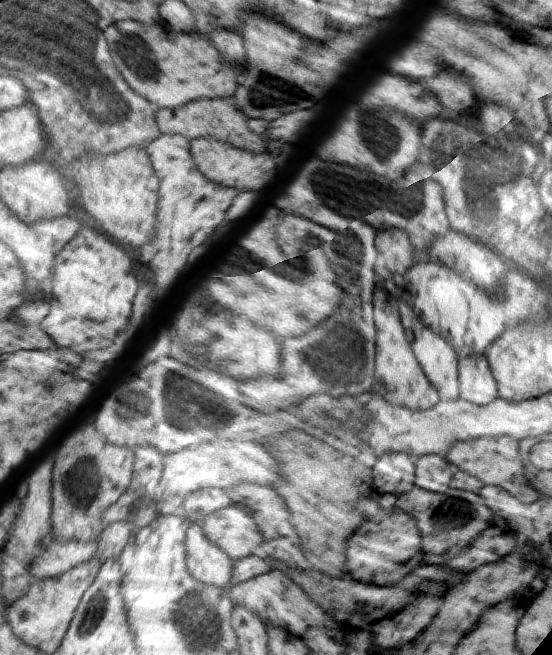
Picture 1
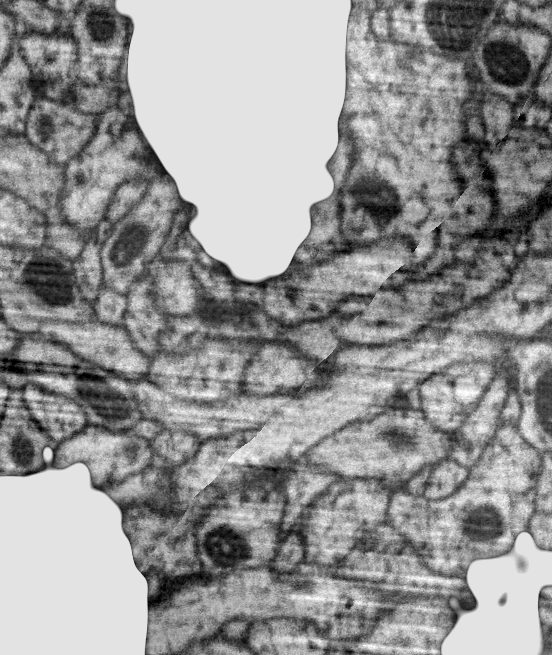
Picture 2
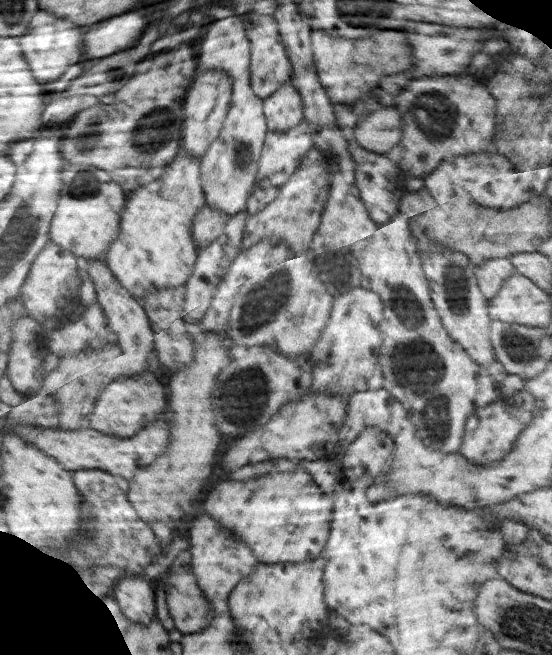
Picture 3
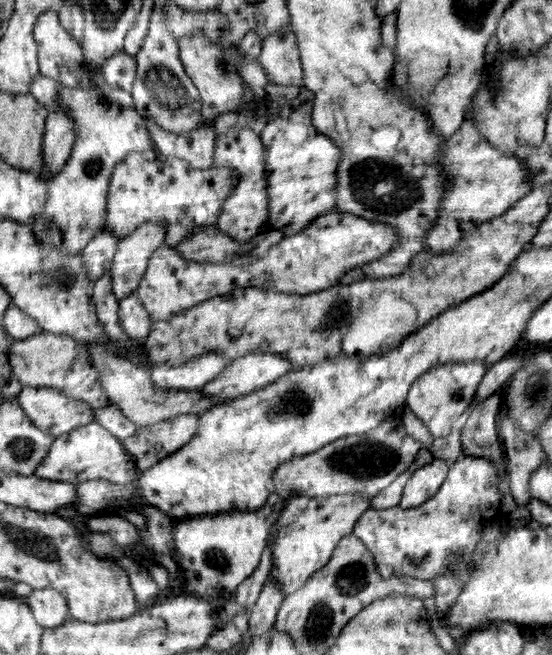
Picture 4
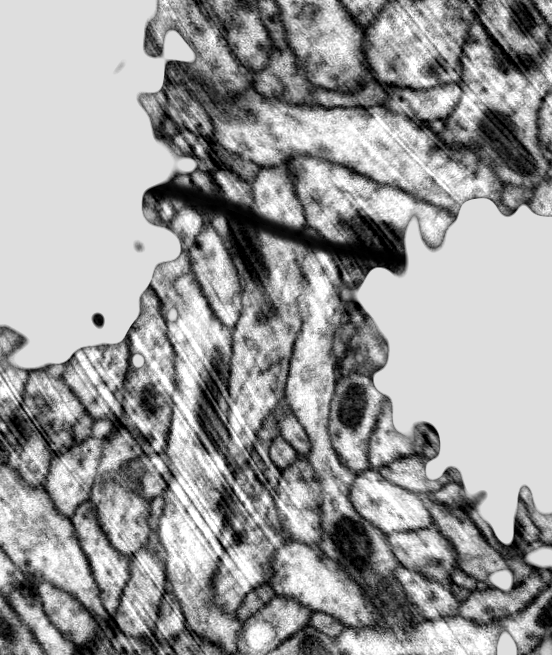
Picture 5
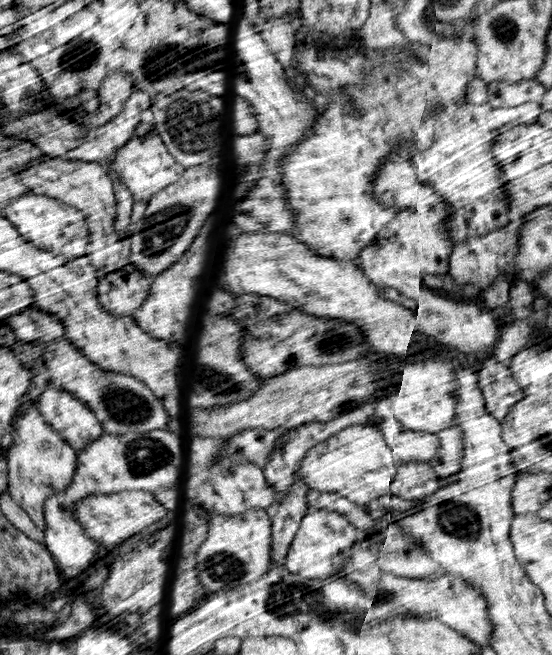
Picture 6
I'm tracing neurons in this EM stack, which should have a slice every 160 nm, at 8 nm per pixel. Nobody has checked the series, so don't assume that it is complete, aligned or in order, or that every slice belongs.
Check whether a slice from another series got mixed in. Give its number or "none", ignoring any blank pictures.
5

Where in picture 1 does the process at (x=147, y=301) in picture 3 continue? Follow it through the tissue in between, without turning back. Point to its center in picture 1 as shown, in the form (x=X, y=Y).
(x=343, y=358)

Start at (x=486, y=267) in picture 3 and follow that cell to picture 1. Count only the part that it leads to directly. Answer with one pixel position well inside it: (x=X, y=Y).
(x=261, y=502)

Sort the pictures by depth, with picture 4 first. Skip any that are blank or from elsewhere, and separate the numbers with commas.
4, 2, 6, 3, 1

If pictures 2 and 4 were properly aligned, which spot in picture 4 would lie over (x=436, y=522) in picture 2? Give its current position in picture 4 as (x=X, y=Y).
(x=414, y=528)

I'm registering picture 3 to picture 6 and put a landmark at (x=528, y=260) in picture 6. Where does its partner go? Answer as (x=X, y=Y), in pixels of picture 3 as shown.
(x=201, y=576)

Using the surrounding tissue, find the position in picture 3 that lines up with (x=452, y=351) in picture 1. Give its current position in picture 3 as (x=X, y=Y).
(x=260, y=145)

